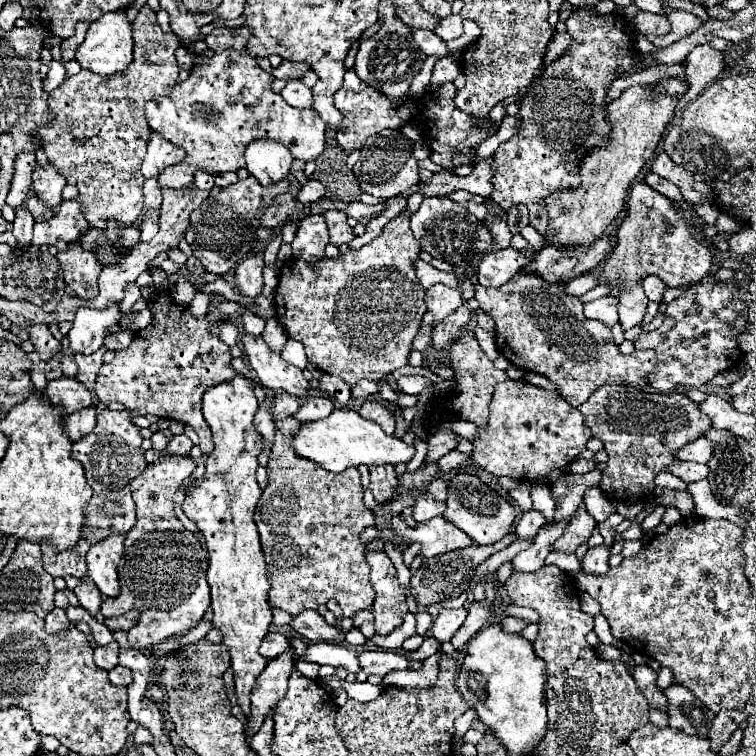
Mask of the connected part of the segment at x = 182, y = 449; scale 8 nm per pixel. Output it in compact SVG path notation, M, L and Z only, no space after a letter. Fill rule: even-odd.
M184 433L176 435L166 447L166 451L172 455L190 455L190 449L192 449L192 441Z

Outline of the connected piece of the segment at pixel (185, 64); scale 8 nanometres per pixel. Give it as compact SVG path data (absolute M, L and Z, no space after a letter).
M178 47L176 53L174 53L174 57L176 57L176 63L178 63L180 69L190 71L190 69L194 67L194 63L192 63L192 55L190 55L188 51L184 51L184 47Z

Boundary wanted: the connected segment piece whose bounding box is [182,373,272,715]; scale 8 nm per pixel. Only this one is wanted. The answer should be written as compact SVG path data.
M238 375L232 381L210 387L202 399L202 413L212 431L214 451L206 459L204 477L196 479L186 489L182 503L184 515L196 523L208 549L206 579L212 587L212 623L222 631L234 669L236 697L244 715L250 713L250 691L264 671L268 659L258 655L260 641L268 633L272 623L272 611L268 607L268 577L266 561L258 539L258 529L252 519L262 489L256 481L258 455L264 441L256 433L254 413L258 401L252 393L252 383Z

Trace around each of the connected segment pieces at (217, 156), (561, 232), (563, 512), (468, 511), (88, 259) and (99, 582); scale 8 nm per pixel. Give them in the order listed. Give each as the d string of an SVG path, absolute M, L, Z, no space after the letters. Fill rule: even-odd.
M244 25L240 27L216 27L210 35L206 35L208 49L214 51L214 57L208 59L208 65L204 69L192 69L188 79L182 83L176 83L168 95L156 97L146 105L146 119L152 127L152 131L160 133L164 139L170 143L186 149L186 159L180 165L168 167L160 175L160 187L168 189L186 189L194 185L194 173L198 169L208 171L208 173L226 173L226 171L238 171L244 167L244 151L254 139L276 139L284 143L292 155L300 161L314 161L322 151L324 151L324 133L326 133L326 123L320 119L320 115L314 109L294 109L290 107L280 95L270 91L272 85L272 75L266 73L258 67L256 59L246 53L248 37L252 37L252 31Z
M636 85L626 89L616 101L608 105L608 121L612 123L612 135L608 145L602 149L594 149L582 163L580 163L580 179L582 185L578 189L558 191L548 197L548 215L550 215L550 229L548 239L556 245L590 245L598 239L610 221L624 209L628 189L634 183L638 171L644 163L654 155L658 141L662 139L664 129L674 117L674 107L678 103L676 97L664 97L660 93L656 101L650 101L648 95L652 93L646 85Z
M594 469L584 475L564 475L554 487L550 487L552 497L558 501L554 521L570 521L572 513L584 499L586 487L598 487L600 483L600 469Z
M456 473L448 479L448 499L446 499L444 517L458 525L464 533L468 533L478 545L492 545L510 533L512 523L516 519L516 509L502 499L496 491L484 485L476 475Z
M78 241L68 245L68 251L56 253L56 259L62 267L66 285L80 299L94 299L98 295L98 275L102 265L96 253L84 249Z
M110 535L104 541L92 545L86 555L88 577L96 583L96 587L104 597L116 597L116 593L120 593L116 567L118 561L122 559L122 549L124 549L124 537Z

